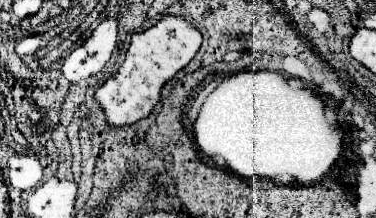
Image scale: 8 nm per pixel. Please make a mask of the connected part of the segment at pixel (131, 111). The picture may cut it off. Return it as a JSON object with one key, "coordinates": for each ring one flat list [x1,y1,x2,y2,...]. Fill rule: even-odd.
{"coordinates":[[164,16,152,28,132,34,126,60,94,94,108,126,128,126,146,118,160,100,160,90,178,70,182,70,200,48,200,30,182,16]]}

